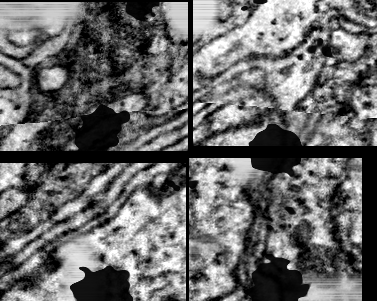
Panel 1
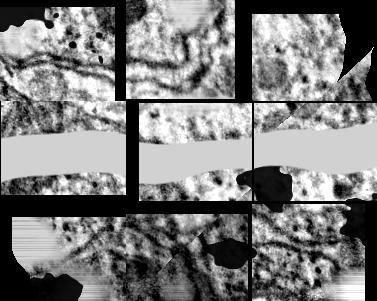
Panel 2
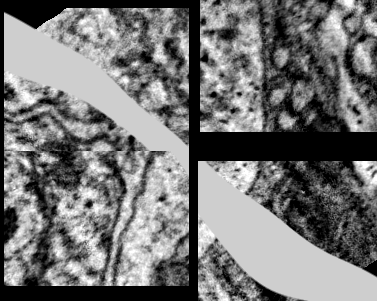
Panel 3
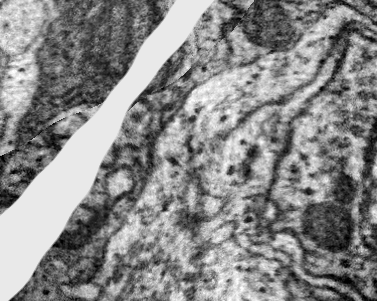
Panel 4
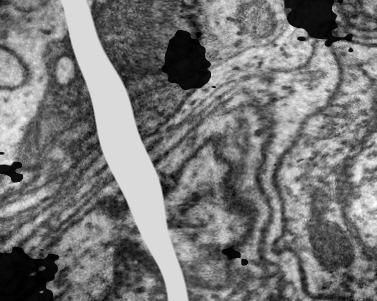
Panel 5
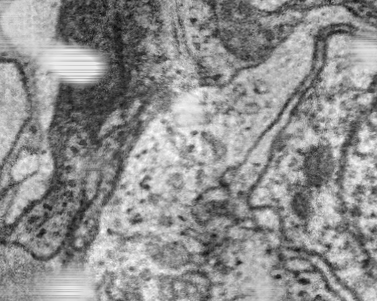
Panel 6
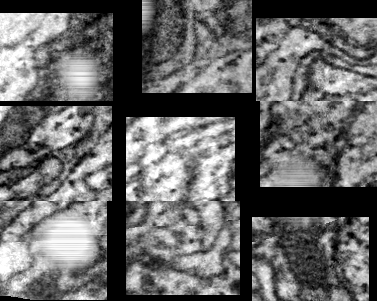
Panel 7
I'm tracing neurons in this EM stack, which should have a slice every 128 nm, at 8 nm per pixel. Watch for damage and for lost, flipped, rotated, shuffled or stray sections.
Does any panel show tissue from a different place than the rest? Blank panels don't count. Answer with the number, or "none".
none

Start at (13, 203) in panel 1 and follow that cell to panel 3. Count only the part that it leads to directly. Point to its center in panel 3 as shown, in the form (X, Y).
(301, 94)

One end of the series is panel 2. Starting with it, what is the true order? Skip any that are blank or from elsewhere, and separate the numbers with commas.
2, 6, 3, 4, 7, 5, 1

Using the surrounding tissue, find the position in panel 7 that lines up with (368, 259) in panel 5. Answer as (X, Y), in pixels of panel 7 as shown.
(344, 296)

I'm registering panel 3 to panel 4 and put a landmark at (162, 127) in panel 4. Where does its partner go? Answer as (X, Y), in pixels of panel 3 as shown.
(266, 127)

